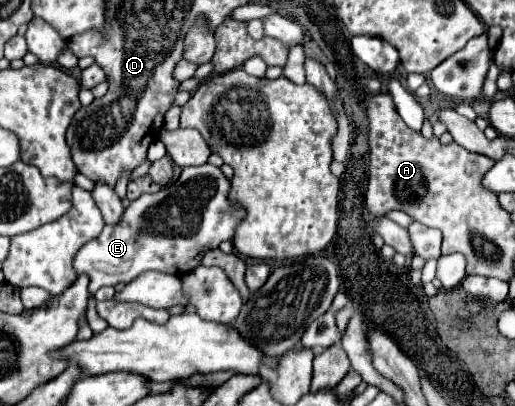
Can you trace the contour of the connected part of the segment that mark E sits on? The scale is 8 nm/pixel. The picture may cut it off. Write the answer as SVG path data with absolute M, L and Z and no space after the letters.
M199 165L199 167L185 167L177 181L169 183L155 195L141 195L139 199L131 201L125 209L123 219L117 225L105 225L103 233L89 241L75 257L75 271L89 275L89 291L95 293L99 287L129 283L145 271L161 271L169 275L185 275L193 271L203 259L203 253L209 249L217 249L223 241L231 241L235 229L245 219L245 207L237 201L229 199L231 181L223 175L221 167L215 165Z

